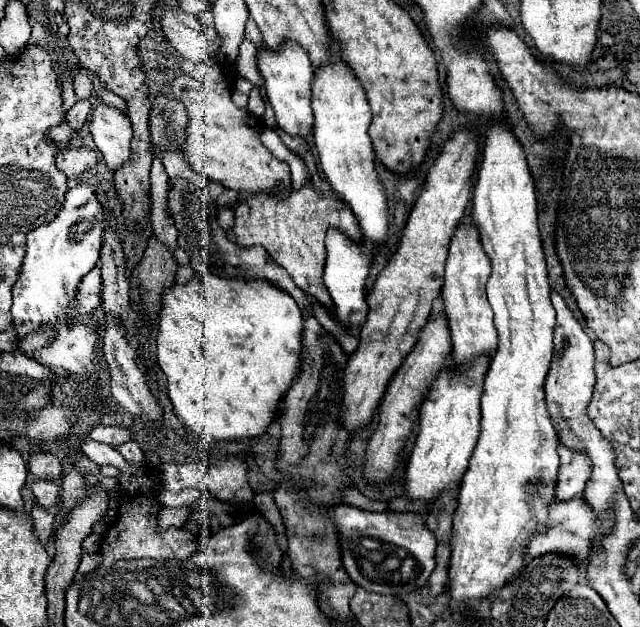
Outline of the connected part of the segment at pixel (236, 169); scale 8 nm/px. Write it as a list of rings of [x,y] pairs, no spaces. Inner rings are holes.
[[[178,75],[168,83],[168,93],[182,101],[188,111],[188,127],[184,133],[184,157],[186,163],[200,175],[222,183],[238,193],[256,191],[288,191],[290,169],[288,163],[278,161],[260,141],[260,123],[244,109],[238,109],[230,99],[232,81],[224,75],[212,87],[204,85],[188,75]],[[188,89],[194,89],[198,97],[190,99]]]

